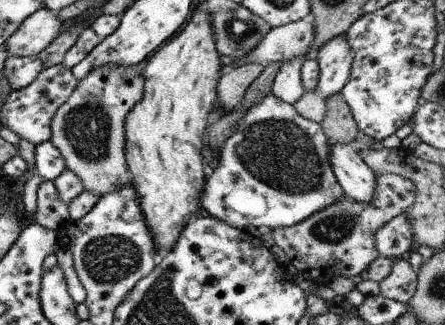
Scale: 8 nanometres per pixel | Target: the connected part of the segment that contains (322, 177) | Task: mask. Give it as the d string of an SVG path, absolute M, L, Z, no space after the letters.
M271 94L249 109L237 131L222 146L219 165L206 177L200 195L201 210L240 230L251 225L263 231L274 231L299 223L345 195L331 169L328 151L329 143L321 121L301 117L291 104Z

